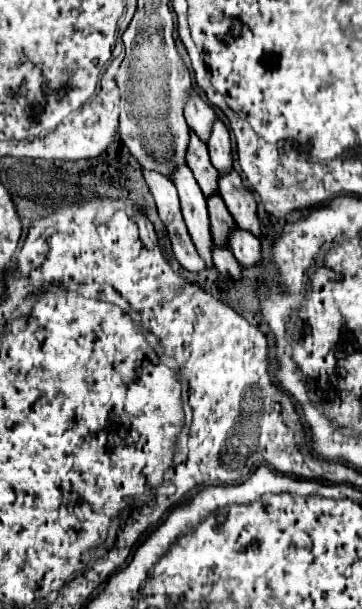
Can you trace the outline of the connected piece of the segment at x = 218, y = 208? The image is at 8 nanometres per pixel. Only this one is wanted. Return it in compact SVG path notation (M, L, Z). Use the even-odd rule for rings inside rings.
M214 195L208 199L208 211L210 211L210 223L212 223L212 237L218 247L228 247L228 227L236 227L232 215L228 215L228 209L224 207L224 201L220 195Z

